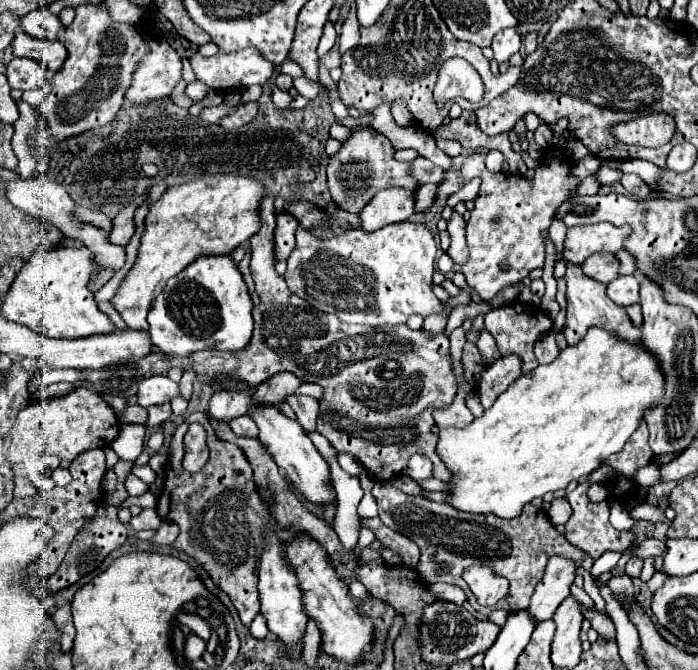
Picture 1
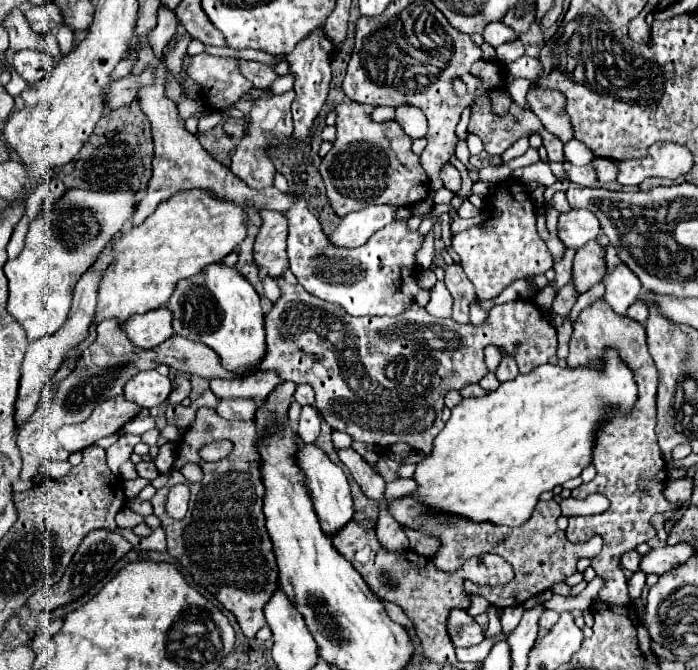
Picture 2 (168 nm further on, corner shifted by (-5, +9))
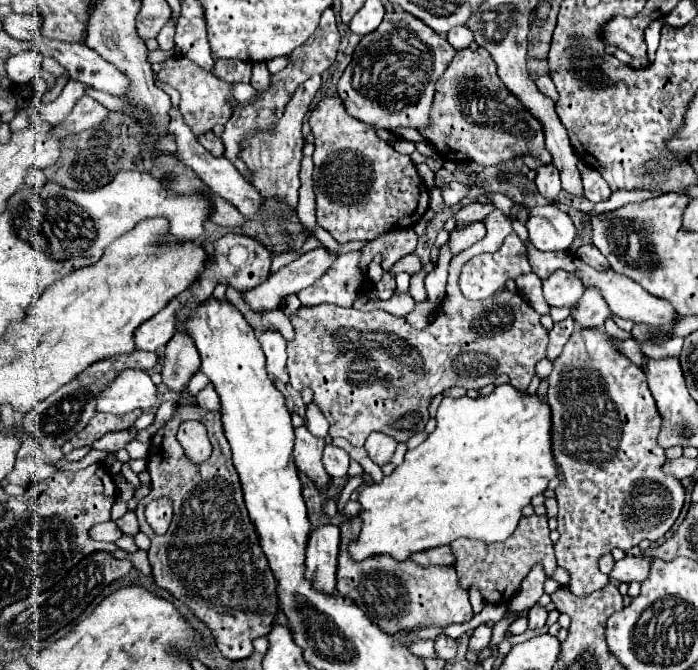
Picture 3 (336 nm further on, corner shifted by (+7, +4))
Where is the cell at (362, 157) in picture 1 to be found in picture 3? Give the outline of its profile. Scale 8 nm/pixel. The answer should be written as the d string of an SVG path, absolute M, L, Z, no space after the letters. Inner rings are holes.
M332 95L332 97L324 97L320 103L318 103L318 107L312 111L312 115L310 115L310 127L312 127L312 133L314 133L314 145L316 145L316 151L314 151L314 155L312 155L312 159L314 159L314 193L316 193L316 219L318 219L318 225L322 227L322 229L326 229L338 243L346 243L346 241L356 241L356 239L368 239L368 241L372 241L372 239L376 239L378 235L382 235L382 233L386 233L386 231L390 231L390 229L396 229L396 227L412 227L416 221L420 221L422 219L422 215L426 213L426 209L428 209L428 201L430 201L430 197L428 197L428 189L426 189L426 185L422 183L422 179L420 179L420 175L418 175L418 171L416 171L416 165L412 163L412 159L408 157L408 155L402 155L402 153L396 153L396 149L390 145L390 143L386 143L386 141L382 141L376 133L374 133L374 127L370 127L370 125L364 125L364 123L360 123L360 121L356 121L354 117L350 117L348 113L346 113L346 109L344 109L344 105L342 105L342 101L340 101L340 97L338 95Z

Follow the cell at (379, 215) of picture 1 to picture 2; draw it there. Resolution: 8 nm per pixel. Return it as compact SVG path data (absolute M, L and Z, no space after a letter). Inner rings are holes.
M368 206L362 210L356 210L340 220L336 230L328 234L328 240L332 246L344 246L344 248L358 248L362 246L374 232L384 228L392 222L396 208L386 206Z

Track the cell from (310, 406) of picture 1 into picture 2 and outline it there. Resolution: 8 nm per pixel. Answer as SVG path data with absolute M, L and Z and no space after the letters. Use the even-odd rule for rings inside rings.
M304 406L298 422L298 436L302 438L302 442L312 444L318 438L318 434L320 434L320 416L316 408Z

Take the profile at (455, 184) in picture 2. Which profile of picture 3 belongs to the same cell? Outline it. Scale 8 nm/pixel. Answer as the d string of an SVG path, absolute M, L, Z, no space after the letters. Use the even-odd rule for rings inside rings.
M452 181L452 183L442 185L440 191L442 191L442 199L444 199L446 205L456 205L456 203L460 203L466 197L468 185L458 183L458 181Z

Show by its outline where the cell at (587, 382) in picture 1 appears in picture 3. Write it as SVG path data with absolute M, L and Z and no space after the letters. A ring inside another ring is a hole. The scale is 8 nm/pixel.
M510 383L506 385L498 385L490 395L486 397L460 397L460 399L450 399L450 397L444 397L440 407L438 407L438 413L436 413L436 419L438 419L438 425L436 429L426 437L426 441L422 441L416 449L412 451L406 451L406 459L400 467L394 469L394 473L390 477L384 477L382 483L372 483L368 487L364 487L358 495L358 501L362 505L362 531L358 535L358 539L350 545L350 555L352 559L356 561L362 561L370 555L390 555L394 557L396 561L404 561L410 557L410 553L414 551L422 551L422 549L432 549L432 547L440 547L440 545L448 545L460 537L468 537L468 539L478 539L478 541L484 541L484 543L496 543L496 541L504 541L508 539L514 529L518 527L518 521L522 517L522 509L526 505L530 505L532 497L546 491L550 479L558 477L558 465L556 465L556 459L552 457L552 421L550 421L550 409L548 409L548 403L546 403L546 397L538 397L538 393L522 393L520 389L514 389Z

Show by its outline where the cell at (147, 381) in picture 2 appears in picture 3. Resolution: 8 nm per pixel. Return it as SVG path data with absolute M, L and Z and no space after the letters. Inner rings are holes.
M126 369L98 395L98 411L124 415L134 409L150 411L156 405L156 385L146 371Z

